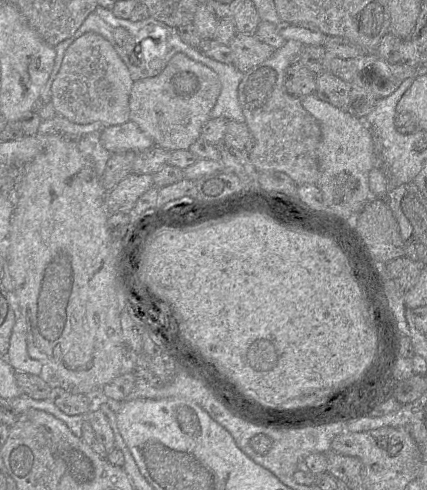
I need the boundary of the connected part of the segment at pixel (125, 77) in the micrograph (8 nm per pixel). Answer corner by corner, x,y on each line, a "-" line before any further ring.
87,32
66,49
51,87
51,103
57,114
73,123
95,123
103,127
127,123
133,82
127,66
114,47
101,35

